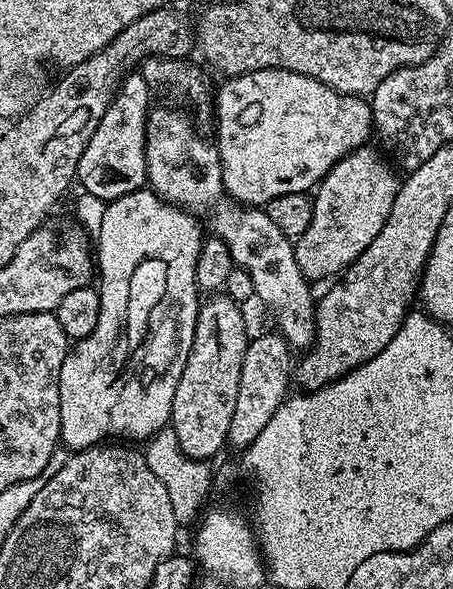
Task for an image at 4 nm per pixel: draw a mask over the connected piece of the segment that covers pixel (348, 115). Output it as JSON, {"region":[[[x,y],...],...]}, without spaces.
{"region":[[[261,69],[251,73],[241,73],[238,77],[227,76],[222,86],[216,89],[216,119],[218,117],[218,141],[216,148],[222,156],[222,182],[226,193],[233,200],[247,207],[265,207],[269,201],[280,195],[292,195],[293,193],[306,193],[313,190],[322,178],[329,175],[329,171],[342,157],[348,156],[354,149],[365,146],[372,137],[374,116],[370,113],[369,100],[353,97],[347,93],[338,93],[332,87],[320,83],[311,77],[305,77],[292,71],[283,69]]]}

